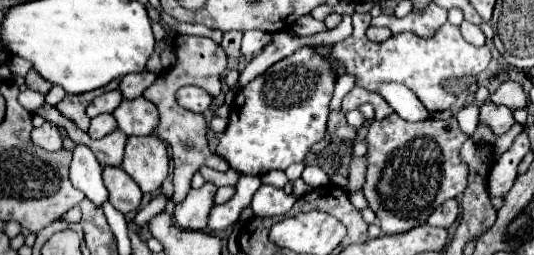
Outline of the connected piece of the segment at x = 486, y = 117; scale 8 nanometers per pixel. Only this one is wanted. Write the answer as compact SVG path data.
M486 101L486 103L480 105L480 123L486 125L486 127L490 127L490 131L492 131L496 137L500 137L500 135L504 135L506 131L510 131L516 121L514 121L512 111L510 111L508 107L504 107L504 105L494 105L494 103Z

